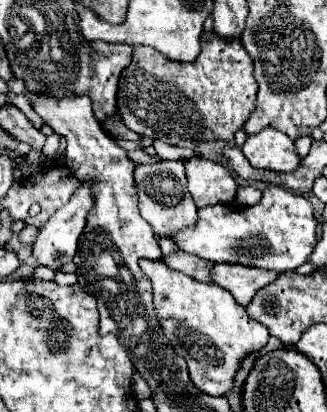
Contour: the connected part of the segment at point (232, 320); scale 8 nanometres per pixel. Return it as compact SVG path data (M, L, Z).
M140 260L140 268L152 282L154 306L164 336L170 340L176 354L186 358L192 382L210 396L224 396L234 390L234 376L240 362L268 344L268 328L254 322L244 306L216 284L202 284L182 272L170 270L162 260Z

